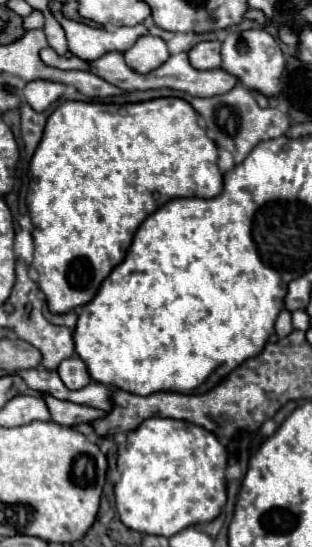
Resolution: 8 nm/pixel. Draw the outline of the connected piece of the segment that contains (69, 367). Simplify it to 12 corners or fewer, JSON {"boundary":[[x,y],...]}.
{"boundary":[[79,357],[65,359],[59,377],[71,391],[87,387],[91,377]]}

